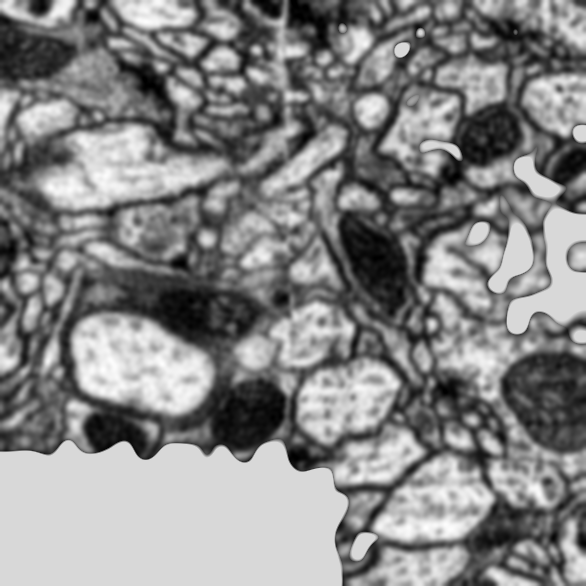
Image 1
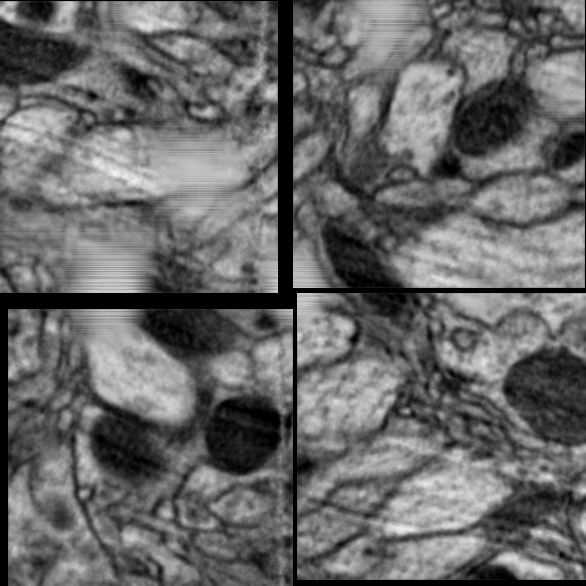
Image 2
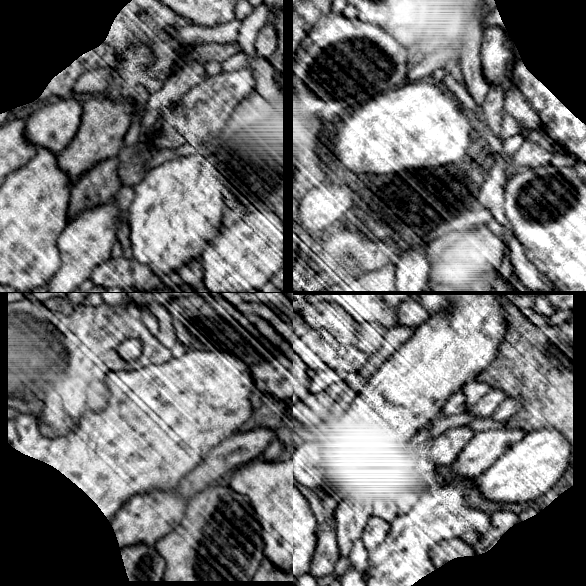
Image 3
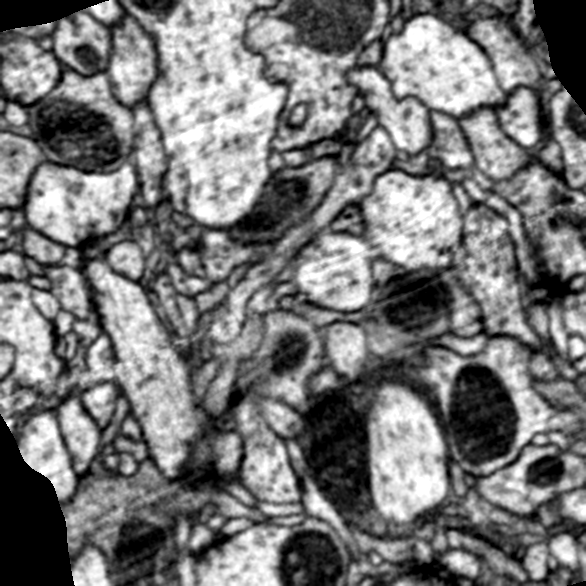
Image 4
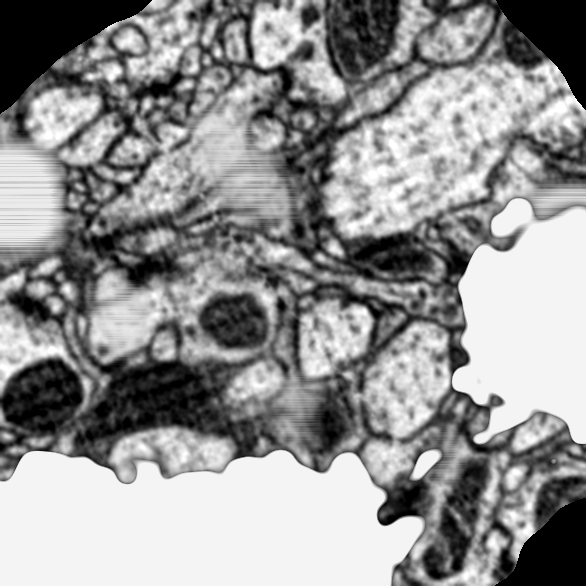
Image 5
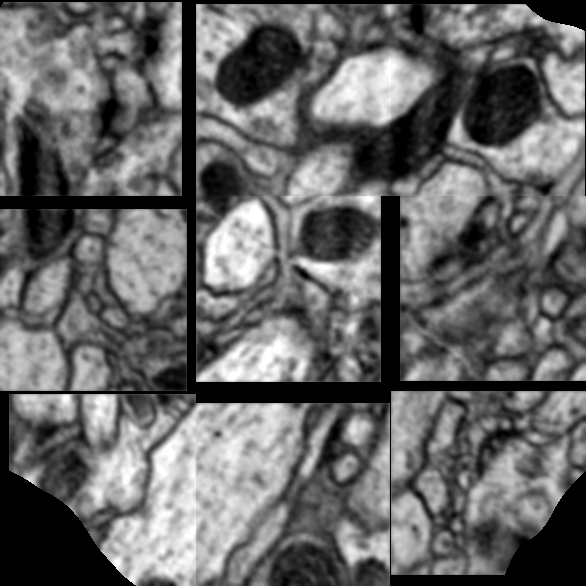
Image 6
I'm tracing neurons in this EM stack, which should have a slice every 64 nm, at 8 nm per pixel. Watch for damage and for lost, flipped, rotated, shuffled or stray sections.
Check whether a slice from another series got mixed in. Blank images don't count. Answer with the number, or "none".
none

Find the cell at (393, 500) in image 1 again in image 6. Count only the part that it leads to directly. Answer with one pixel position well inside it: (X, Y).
(26, 369)

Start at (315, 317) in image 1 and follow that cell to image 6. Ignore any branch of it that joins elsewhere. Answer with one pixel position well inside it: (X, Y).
(239, 247)

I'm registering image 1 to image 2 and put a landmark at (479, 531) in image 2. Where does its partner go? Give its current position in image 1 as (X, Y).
(470, 544)

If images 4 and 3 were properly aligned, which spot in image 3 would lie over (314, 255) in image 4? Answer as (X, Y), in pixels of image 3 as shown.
(232, 278)

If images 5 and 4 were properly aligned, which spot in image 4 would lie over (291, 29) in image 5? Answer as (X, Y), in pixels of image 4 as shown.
(55, 193)

